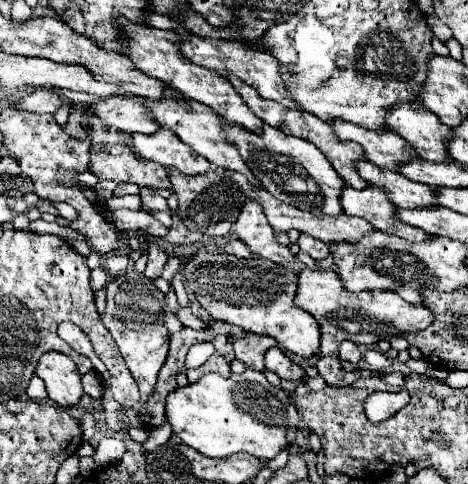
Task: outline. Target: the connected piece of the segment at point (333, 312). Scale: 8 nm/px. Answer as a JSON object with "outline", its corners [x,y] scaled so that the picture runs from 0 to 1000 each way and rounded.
{"outline":[[[652,554],[639,566],[639,595],[630,612],[630,628],[647,640],[665,645],[673,661],[686,669],[686,727],[677,744],[682,777],[699,789],[699,798],[729,802],[746,798],[769,781],[788,781],[803,771],[769,762],[761,771],[741,769],[720,748],[720,723],[733,702],[750,702],[759,711],[806,711],[810,702],[835,702],[857,694],[857,686],[895,686],[908,682],[929,653],[904,628],[865,624],[844,599],[801,599],[801,603],[746,603],[729,591],[724,566],[712,558],[665,558]]]}

